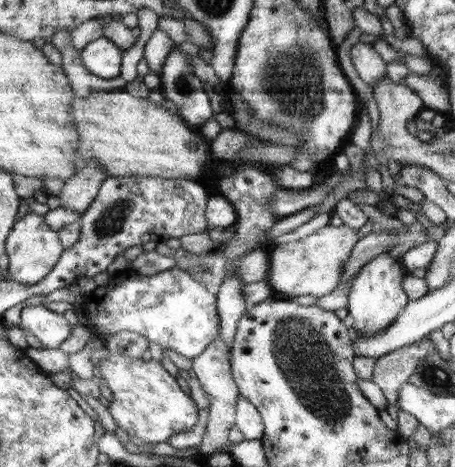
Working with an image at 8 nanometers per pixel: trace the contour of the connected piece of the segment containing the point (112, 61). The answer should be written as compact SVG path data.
M109 37L93 40L81 50L84 66L96 76L116 79L121 76L122 50Z

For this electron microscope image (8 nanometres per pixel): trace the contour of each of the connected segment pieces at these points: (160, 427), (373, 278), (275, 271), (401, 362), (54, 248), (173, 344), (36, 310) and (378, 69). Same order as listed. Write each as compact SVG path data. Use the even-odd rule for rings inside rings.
M109 352L95 365L98 376L105 380L113 394L108 410L114 421L128 436L136 436L149 444L168 442L173 435L192 431L199 420L199 409L192 396L180 388L176 378L160 362L145 361Z
M391 248L371 258L356 274L350 288L346 306L347 316L353 318L353 330L359 336L376 336L384 332L392 323L396 322L397 316L409 304L409 295L402 283L408 272L405 272L404 265L398 264L396 258L388 256L390 250Z
M347 224L326 225L310 236L286 243L269 250L269 276L267 281L275 296L296 298L298 296L322 297L330 294L341 283L345 264L359 241L358 230Z
M426 337L376 360L370 380L382 390L387 407L397 404L398 393L408 383L412 373L416 372L416 365L433 350L437 351L436 345Z
M28 211L26 215L15 220L6 239L5 249L9 258L10 278L23 285L35 285L46 279L66 248L61 243L60 232L49 227L44 215Z
M178 267L152 276L129 271L128 276L116 278L108 286L98 285L90 294L84 295L81 308L88 322L87 328L104 338L104 342L117 332L131 330L160 344L163 349L169 348L180 356L194 359L220 337L217 295L197 277Z
M24 305L19 328L34 334L45 349L58 349L73 329L62 313L53 312L44 305Z
M356 43L350 52L351 60L360 75L360 78L368 86L376 86L383 80L387 80L387 63L374 51L372 43Z

